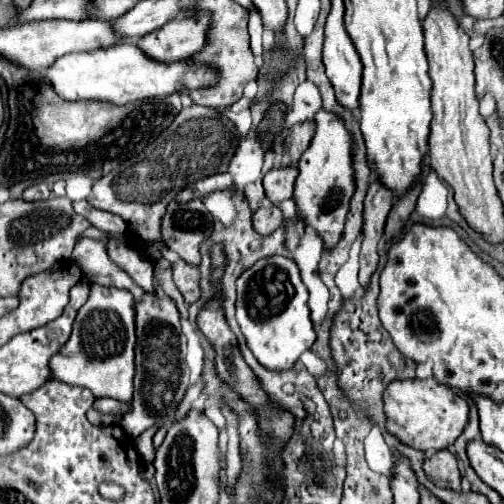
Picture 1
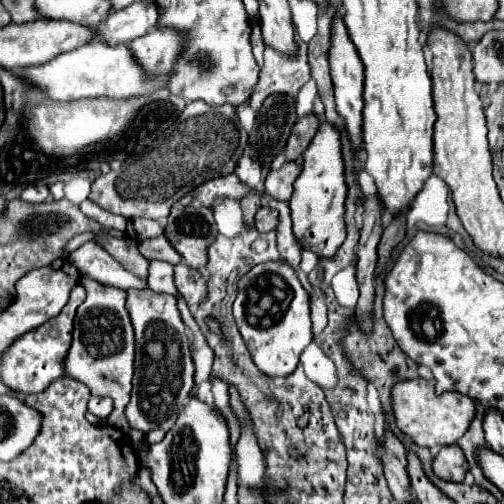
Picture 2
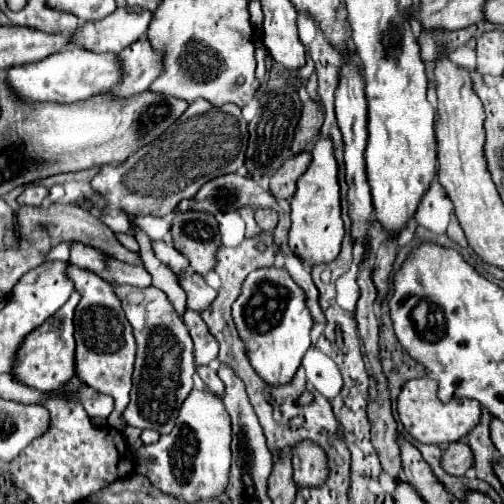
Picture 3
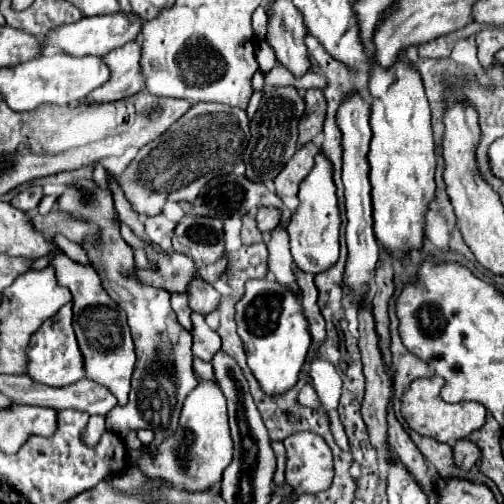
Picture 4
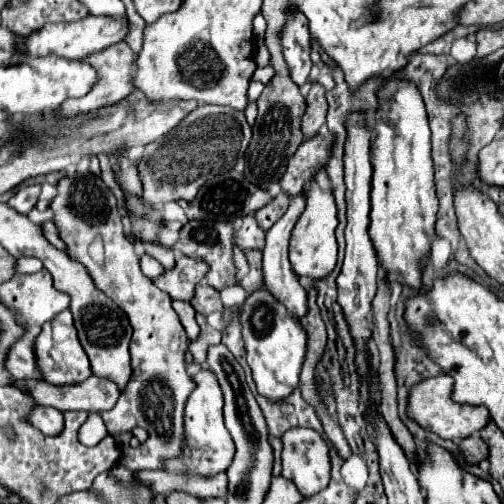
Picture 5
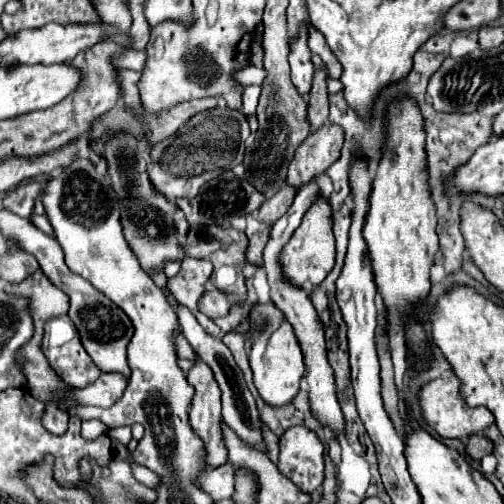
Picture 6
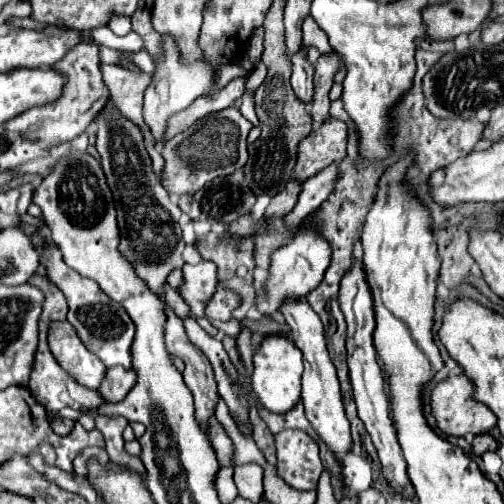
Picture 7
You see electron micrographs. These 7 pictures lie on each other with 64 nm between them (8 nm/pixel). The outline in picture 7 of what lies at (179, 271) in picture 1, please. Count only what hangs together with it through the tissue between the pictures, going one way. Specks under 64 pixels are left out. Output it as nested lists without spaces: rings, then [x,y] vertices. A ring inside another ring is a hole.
[[[218,288],[214,294],[212,294],[212,300],[208,300],[206,304],[206,316],[212,318],[212,320],[230,320],[230,314],[232,310],[240,304],[240,298],[238,294],[226,290],[226,288]]]

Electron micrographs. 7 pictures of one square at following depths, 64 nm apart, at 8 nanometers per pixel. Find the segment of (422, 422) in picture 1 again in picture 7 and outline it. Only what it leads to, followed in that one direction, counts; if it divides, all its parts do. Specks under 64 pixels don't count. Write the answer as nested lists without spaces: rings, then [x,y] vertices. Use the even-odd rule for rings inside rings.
[[[464,374],[458,376],[448,376],[446,380],[438,382],[430,394],[430,408],[432,408],[432,416],[436,420],[436,426],[450,436],[476,436],[476,434],[484,434],[490,428],[496,426],[496,416],[490,408],[486,408],[480,402],[472,400],[472,392],[474,386],[468,382],[468,378]]]

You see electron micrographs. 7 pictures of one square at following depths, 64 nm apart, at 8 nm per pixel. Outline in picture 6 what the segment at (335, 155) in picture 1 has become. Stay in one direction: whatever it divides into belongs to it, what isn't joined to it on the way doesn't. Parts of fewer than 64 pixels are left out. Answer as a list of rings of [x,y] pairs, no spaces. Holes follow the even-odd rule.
[[[320,196],[304,214],[302,224],[296,228],[292,234],[290,242],[282,250],[282,266],[284,274],[288,280],[296,286],[302,286],[306,280],[310,280],[314,286],[318,286],[328,272],[334,268],[334,258],[336,258],[336,246],[334,246],[334,236],[332,236],[332,208],[324,196]]]

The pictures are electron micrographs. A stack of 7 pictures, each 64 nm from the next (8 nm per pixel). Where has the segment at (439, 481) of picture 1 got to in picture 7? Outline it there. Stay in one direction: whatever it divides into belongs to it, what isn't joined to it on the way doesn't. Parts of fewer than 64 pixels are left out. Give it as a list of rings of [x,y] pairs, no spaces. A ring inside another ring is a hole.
[[[478,434],[472,442],[472,454],[482,456],[484,452],[494,452],[498,448],[498,442],[490,434]]]

